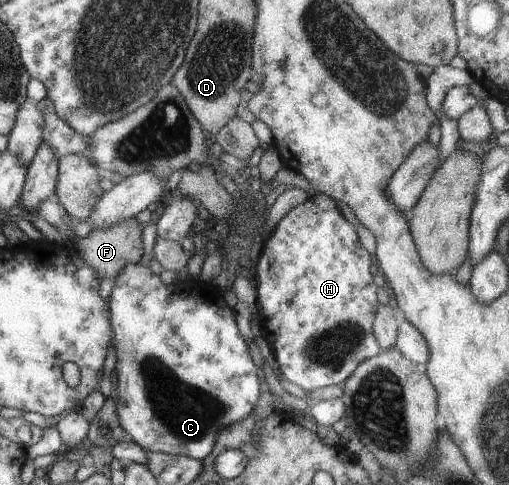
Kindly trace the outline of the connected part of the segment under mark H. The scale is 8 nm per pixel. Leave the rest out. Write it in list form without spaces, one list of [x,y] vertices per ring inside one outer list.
[[[312,192],[303,204],[297,205],[287,213],[268,235],[254,274],[257,283],[258,320],[262,337],[270,344],[275,360],[278,362],[279,370],[288,382],[300,386],[306,392],[332,384],[340,384],[348,380],[356,368],[365,360],[381,352],[380,344],[378,344],[373,331],[373,322],[376,318],[376,308],[378,308],[379,302],[376,295],[377,286],[374,283],[372,272],[370,272],[370,266],[372,266],[372,255],[362,247],[358,234],[356,234],[355,226],[342,214],[342,210],[340,207],[338,208],[336,200],[326,194]]]

